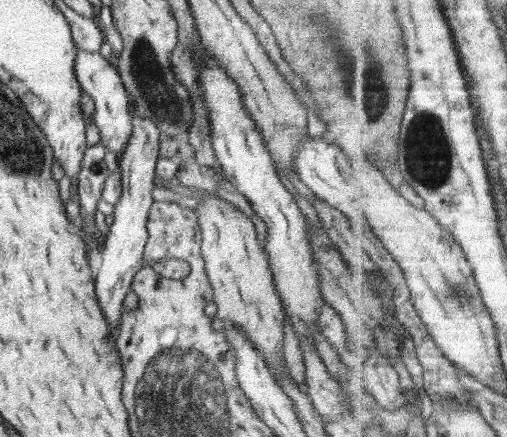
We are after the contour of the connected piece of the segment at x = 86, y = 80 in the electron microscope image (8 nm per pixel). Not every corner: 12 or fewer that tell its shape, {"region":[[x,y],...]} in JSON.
{"region":[[77,47],[75,76],[94,100],[101,144],[120,157],[132,137],[120,72]]}

